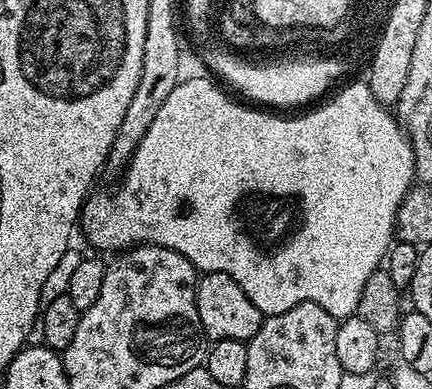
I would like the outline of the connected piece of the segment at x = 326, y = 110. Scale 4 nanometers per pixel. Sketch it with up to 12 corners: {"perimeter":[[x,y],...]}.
{"perimeter":[[351,84],[282,115],[165,98],[99,254],[229,274],[264,317],[355,307],[416,179]]}

